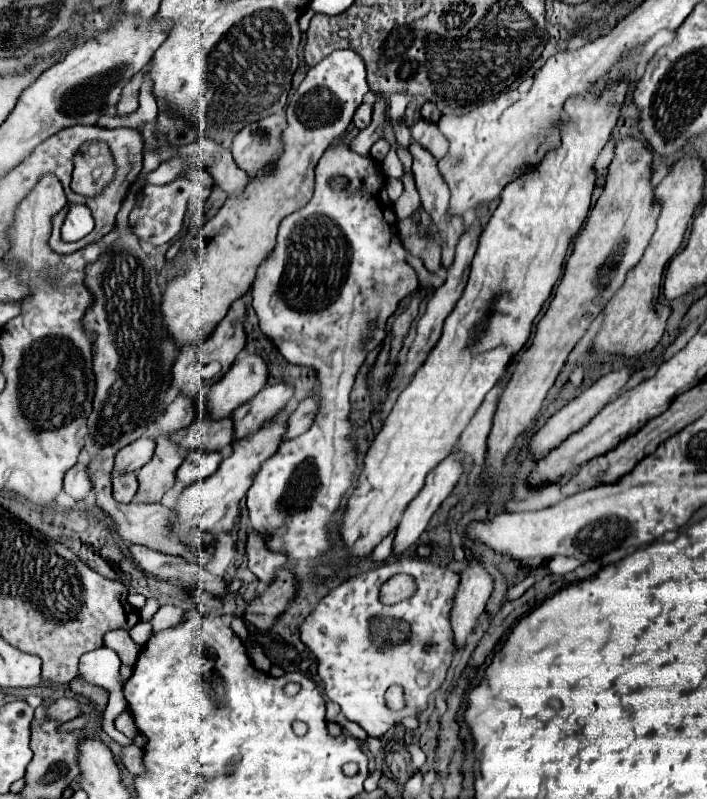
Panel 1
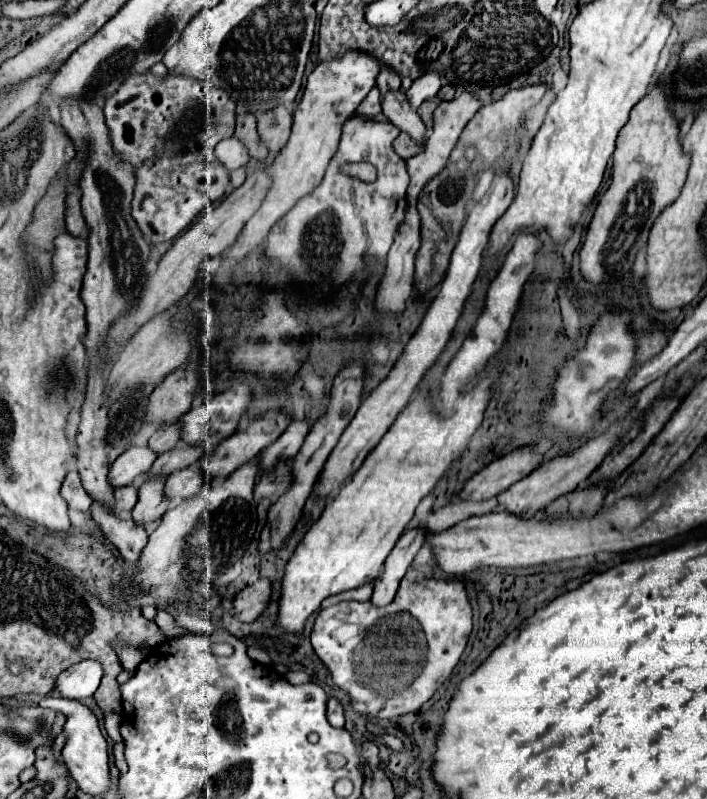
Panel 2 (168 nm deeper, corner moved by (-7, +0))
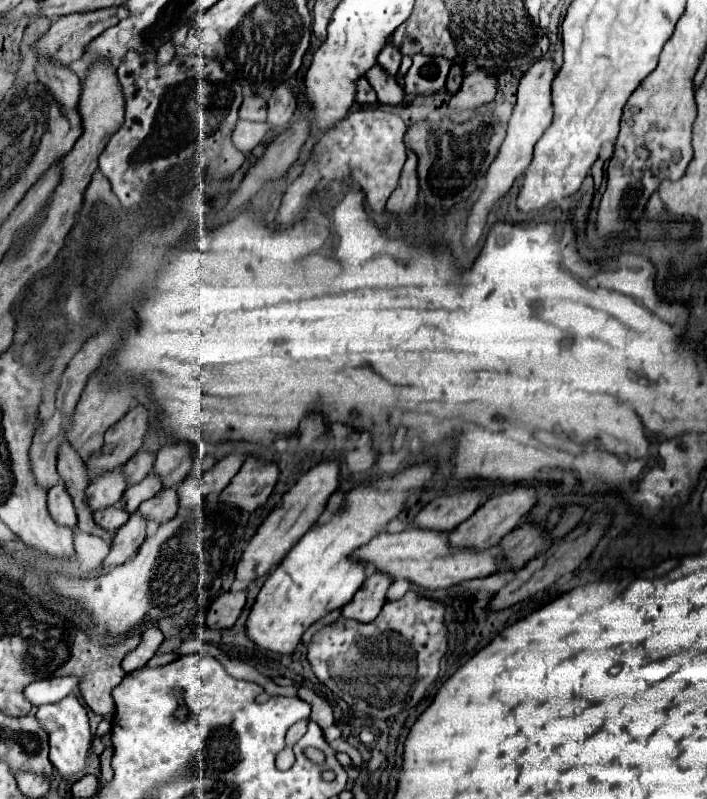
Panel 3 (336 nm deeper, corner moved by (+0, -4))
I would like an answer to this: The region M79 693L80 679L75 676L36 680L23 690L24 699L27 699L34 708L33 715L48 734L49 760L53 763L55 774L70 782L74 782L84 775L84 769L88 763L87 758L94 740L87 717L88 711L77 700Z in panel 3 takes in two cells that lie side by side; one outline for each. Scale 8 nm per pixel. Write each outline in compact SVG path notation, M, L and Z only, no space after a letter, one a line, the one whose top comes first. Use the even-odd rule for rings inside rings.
M65 676L36 680L23 690L24 699L27 699L33 708L55 704L71 693L74 695L80 693L80 679L78 677Z
M74 693L68 694L60 702L39 706L39 708L34 708L33 712L41 728L48 734L49 760L53 763L55 774L70 782L74 782L84 775L84 769L88 763L87 758L94 740L87 717L88 711L83 704L80 704L77 697L78 695L74 695Z

